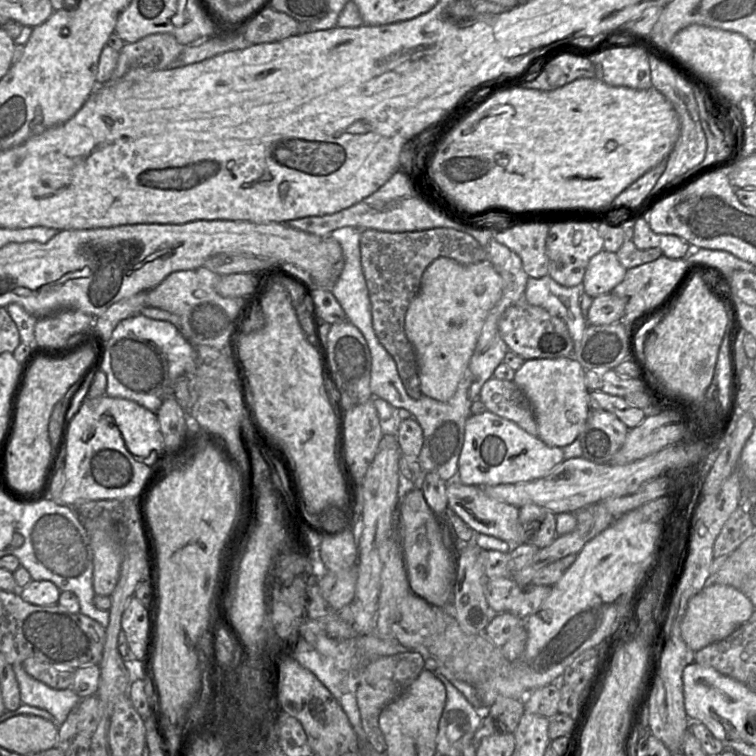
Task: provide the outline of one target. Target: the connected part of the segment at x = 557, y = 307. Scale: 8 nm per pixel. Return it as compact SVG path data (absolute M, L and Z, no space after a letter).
M549 275L538 279L529 277L524 300L561 318L565 322L574 344L579 344L587 328L587 321L580 307L580 297L583 292L583 283L565 287L558 284Z

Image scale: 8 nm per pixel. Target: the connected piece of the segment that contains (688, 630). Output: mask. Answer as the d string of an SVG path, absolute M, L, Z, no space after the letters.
M709 583L688 602L681 624L682 638L693 651L699 651L727 638L750 619L754 610L750 599L739 589L730 585Z

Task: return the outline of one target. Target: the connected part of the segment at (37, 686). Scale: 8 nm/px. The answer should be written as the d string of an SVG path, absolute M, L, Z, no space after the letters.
M21 663L12 664L19 690L21 707L48 711L62 724L81 698L71 689L52 689L31 677Z

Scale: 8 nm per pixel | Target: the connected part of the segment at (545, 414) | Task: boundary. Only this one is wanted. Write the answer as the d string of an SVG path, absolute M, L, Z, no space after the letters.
M572 356L526 360L515 371L513 381L530 402L538 426L538 437L546 445L564 448L582 432L590 413L585 371Z

